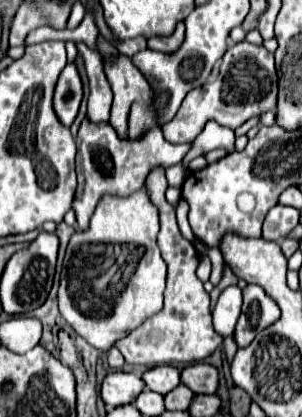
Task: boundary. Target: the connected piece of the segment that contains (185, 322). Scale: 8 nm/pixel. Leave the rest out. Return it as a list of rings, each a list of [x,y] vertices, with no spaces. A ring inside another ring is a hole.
[[[157,167],[147,175],[147,189],[149,189],[151,201],[159,207],[159,217],[161,217],[161,231],[159,231],[157,243],[167,263],[165,307],[161,313],[149,317],[141,327],[131,331],[115,347],[123,353],[125,361],[133,365],[153,367],[153,365],[167,365],[167,363],[181,363],[181,365],[199,363],[211,357],[215,349],[223,345],[223,337],[213,329],[209,293],[203,289],[203,283],[195,275],[195,269],[199,265],[199,253],[187,239],[181,237],[175,221],[175,209],[165,201],[165,191],[167,191],[165,169]]]

